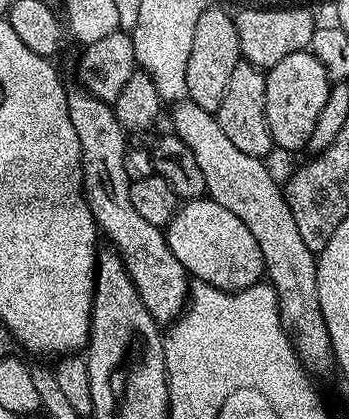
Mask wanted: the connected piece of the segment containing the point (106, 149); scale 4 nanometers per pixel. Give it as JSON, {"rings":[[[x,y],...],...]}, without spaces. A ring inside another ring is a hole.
{"rings":[[[73,86],[67,91],[67,106],[71,114],[71,126],[75,126],[75,134],[79,134],[85,200],[89,203],[93,220],[104,239],[106,236],[114,244],[110,245],[121,257],[151,318],[158,325],[172,325],[187,307],[191,280],[165,241],[165,232],[151,226],[151,222],[146,222],[131,203],[131,181],[127,178],[127,170],[123,170],[127,133],[119,122],[114,105],[95,98],[80,86]]]}

